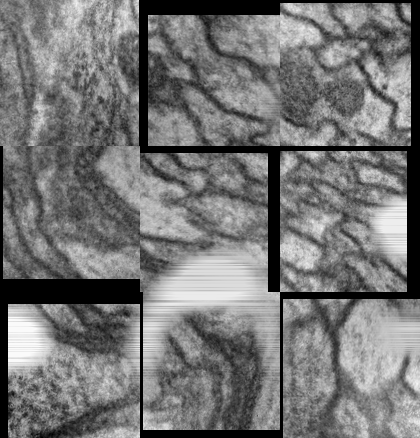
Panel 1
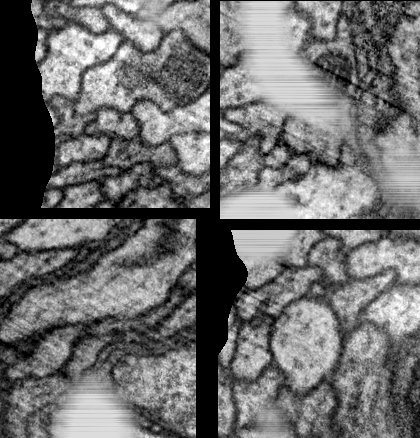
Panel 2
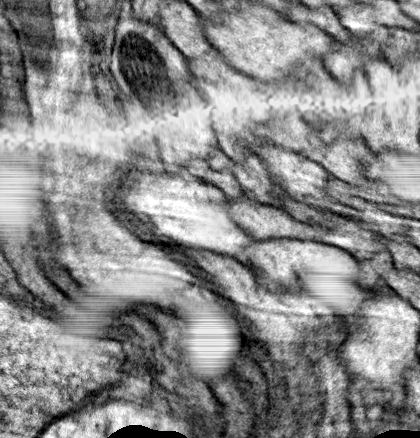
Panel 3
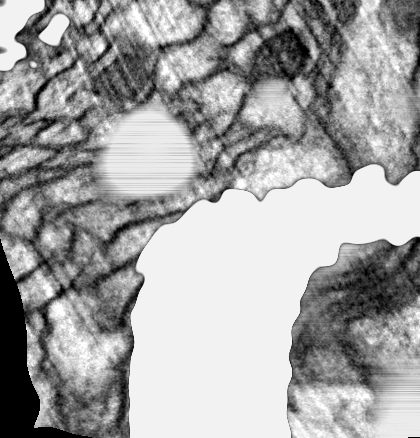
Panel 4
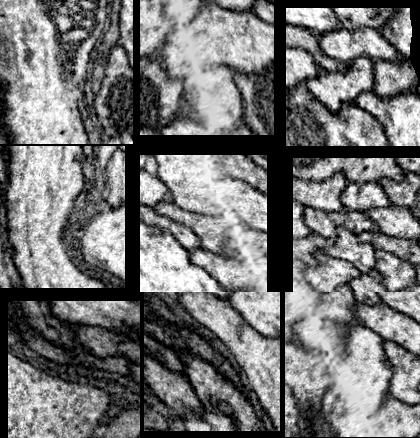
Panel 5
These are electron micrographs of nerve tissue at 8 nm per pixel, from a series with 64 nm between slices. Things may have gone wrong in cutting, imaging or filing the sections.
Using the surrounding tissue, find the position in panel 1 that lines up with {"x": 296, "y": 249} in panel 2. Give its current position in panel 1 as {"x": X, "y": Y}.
{"x": 373, "y": 244}

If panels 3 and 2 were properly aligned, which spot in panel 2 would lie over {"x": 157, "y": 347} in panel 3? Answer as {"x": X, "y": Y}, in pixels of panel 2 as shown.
{"x": 76, "y": 358}

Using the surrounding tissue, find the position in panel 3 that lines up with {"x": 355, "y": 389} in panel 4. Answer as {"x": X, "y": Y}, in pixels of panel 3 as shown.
{"x": 118, "y": 404}

